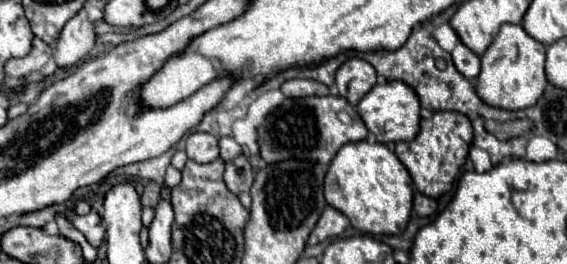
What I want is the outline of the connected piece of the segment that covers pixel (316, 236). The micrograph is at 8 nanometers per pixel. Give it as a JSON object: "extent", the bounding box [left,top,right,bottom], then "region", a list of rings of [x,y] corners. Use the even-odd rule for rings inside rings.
{"extent":[309,206,349,246],"region":[[[327,206],[323,210],[317,226],[313,228],[313,232],[309,236],[309,244],[313,246],[313,244],[319,244],[319,242],[323,242],[323,240],[327,240],[331,236],[339,236],[347,226],[349,226],[347,216],[343,212],[337,212],[335,208]]]}

